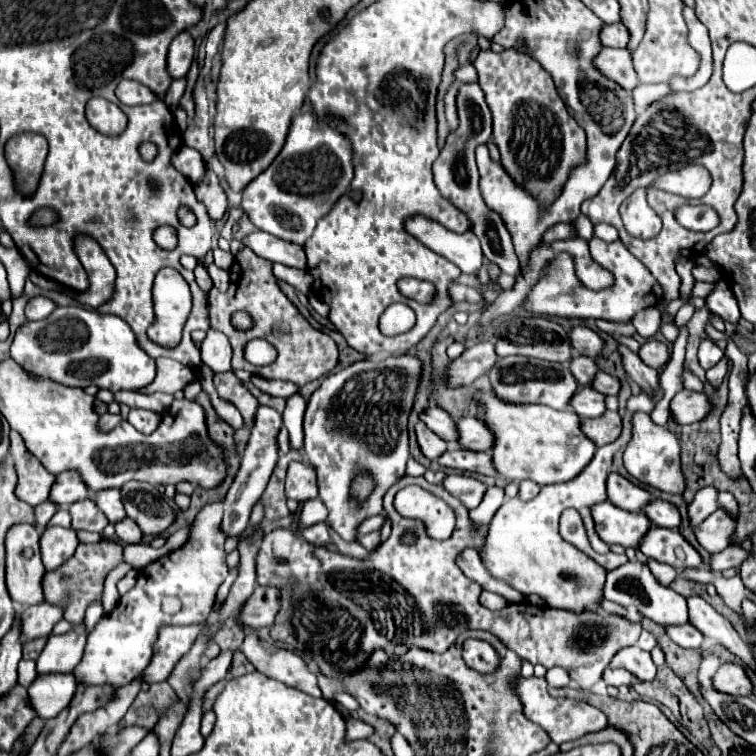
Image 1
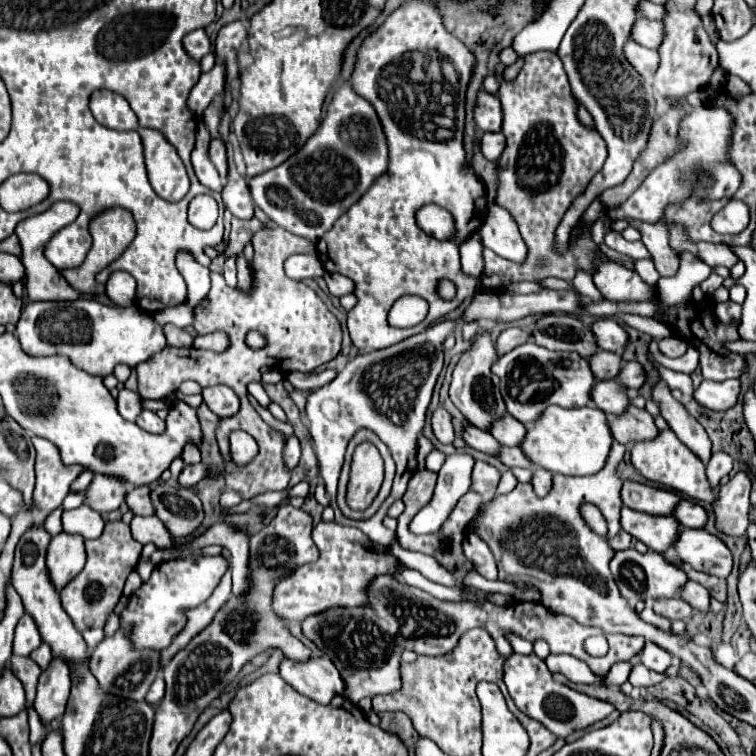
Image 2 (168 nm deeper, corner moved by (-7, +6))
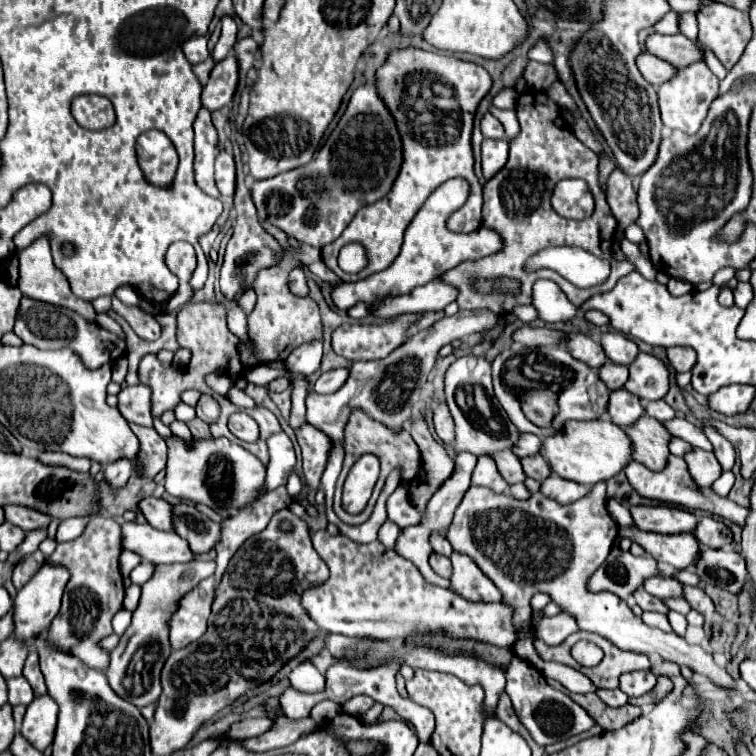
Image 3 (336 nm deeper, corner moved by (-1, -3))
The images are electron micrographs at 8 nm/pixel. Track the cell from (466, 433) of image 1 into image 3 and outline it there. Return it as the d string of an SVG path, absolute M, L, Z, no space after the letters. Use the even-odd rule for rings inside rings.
M521 432L517 444L511 448L511 452L513 452L515 456L519 456L519 458L523 458L523 456L533 456L533 454L539 452L539 444L541 444L541 438L539 438L539 436Z

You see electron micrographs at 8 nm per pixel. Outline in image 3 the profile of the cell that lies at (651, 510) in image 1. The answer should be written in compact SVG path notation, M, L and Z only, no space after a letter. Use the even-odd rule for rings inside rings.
M711 516L699 518L693 534L697 536L699 544L707 548L725 548L731 542L729 528L721 520L715 520Z

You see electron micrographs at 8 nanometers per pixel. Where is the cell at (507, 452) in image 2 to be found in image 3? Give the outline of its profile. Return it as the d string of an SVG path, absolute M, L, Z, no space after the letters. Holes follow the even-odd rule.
M539 454L535 456L527 456L527 458L521 458L521 466L525 470L525 474L537 482L545 480L549 476L549 468L547 468L547 462L543 462L543 458Z

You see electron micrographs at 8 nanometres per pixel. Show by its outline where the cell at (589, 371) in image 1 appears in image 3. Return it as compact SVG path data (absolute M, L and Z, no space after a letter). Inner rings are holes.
M607 362L599 368L599 378L605 382L605 386L609 390L619 390L623 388L623 384L627 382L627 366L621 366L621 364L613 364L613 362Z

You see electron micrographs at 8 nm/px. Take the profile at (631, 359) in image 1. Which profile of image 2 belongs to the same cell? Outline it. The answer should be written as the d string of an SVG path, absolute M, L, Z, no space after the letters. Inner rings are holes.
M663 381L653 389L653 399L655 403L659 403L661 415L667 419L669 427L675 431L681 443L685 443L707 465L711 459L711 443L709 443L709 435L697 423L697 419L685 411L683 403L671 397L671 391Z

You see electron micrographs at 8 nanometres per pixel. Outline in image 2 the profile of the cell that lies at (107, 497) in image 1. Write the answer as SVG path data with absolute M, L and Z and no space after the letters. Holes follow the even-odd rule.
M135 487L127 493L125 501L129 505L129 509L135 513L135 515L155 515L153 511L153 503L149 499L151 495L151 489L149 487Z

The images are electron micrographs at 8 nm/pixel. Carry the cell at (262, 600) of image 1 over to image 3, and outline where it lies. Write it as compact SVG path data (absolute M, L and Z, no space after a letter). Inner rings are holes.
M327 530L315 532L311 540L331 574L325 582L309 586L301 594L301 606L325 632L405 640L413 630L445 630L457 638L477 638L505 648L511 648L521 638L535 636L535 616L539 612L533 612L529 626L515 628L507 604L471 602L451 590L433 586L409 560L383 548L377 540L371 544L357 544L341 534L331 536Z

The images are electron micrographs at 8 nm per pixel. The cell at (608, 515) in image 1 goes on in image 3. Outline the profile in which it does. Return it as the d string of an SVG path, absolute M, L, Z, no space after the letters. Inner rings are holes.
M623 526L619 530L621 538L629 538L637 542L647 554L651 554L659 564L667 564L673 570L683 570L695 562L699 554L699 542L693 534L655 534L655 532L641 532L635 526Z

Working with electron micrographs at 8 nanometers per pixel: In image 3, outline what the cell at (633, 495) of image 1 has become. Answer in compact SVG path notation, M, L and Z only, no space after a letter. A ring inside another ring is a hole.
M631 506L633 522L639 530L659 532L659 534L679 534L693 532L697 516L685 508L677 506Z

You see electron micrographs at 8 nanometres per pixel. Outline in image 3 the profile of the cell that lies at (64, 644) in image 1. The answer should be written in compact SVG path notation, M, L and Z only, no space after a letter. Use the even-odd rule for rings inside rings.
M43 694L43 696L37 696L27 706L27 714L23 718L21 734L37 750L43 752L53 740L55 724L57 724L57 704L49 694Z

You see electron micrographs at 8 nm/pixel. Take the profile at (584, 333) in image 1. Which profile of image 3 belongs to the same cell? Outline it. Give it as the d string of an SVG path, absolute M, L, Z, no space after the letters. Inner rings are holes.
M607 332L601 334L601 346L605 350L605 356L615 364L631 364L631 358L637 356L637 344L629 338L625 338L621 332Z

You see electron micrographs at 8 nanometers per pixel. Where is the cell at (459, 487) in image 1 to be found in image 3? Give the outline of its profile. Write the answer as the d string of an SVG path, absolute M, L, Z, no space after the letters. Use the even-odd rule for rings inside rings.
M479 456L477 460L477 466L473 470L473 478L471 478L471 484L473 486L485 486L485 488L491 488L493 492L505 492L507 490L507 482L499 476L497 468L495 468L495 462L487 456Z

